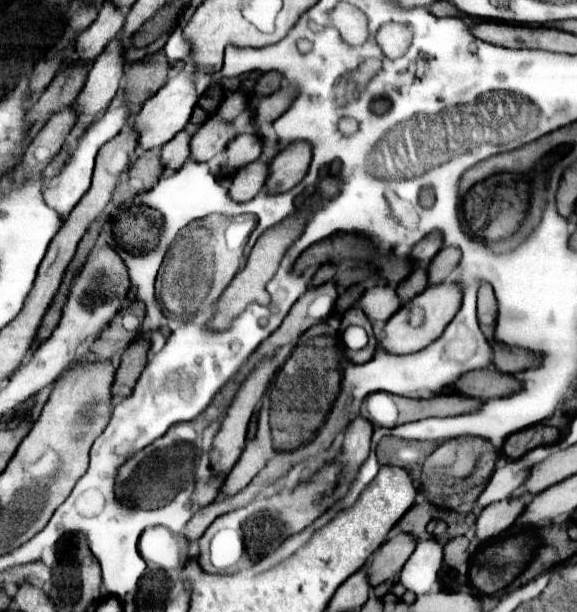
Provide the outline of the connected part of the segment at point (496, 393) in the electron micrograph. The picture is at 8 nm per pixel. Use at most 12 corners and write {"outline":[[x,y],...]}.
{"outline":[[497,369],[463,375],[455,389],[467,397],[501,399],[519,391],[515,375]]}

